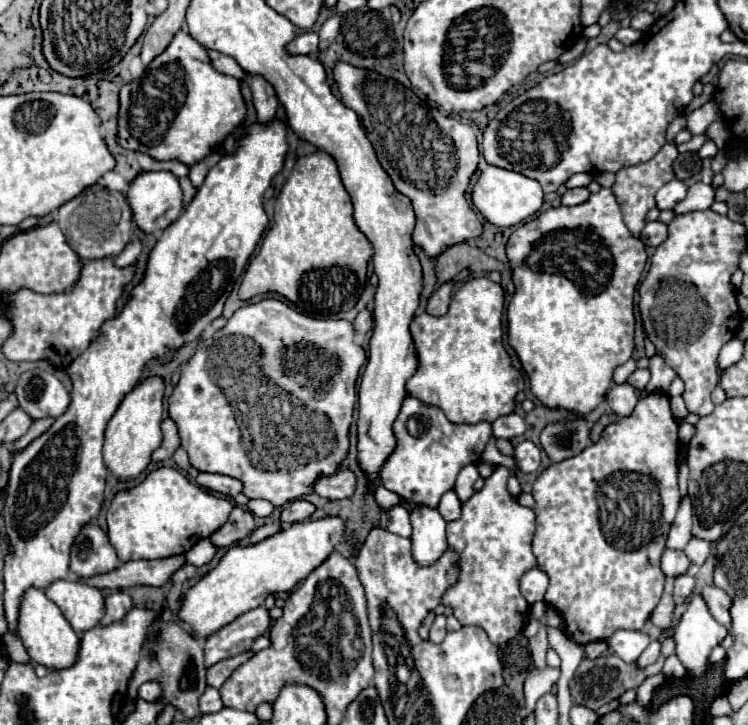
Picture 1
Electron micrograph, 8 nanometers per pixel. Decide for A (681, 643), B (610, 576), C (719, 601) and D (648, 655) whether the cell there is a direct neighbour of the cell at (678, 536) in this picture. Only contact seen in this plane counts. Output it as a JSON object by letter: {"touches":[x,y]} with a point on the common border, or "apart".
{"A":"apart","B":{"touches":[672,521]},"C":"apart","D":"apart"}

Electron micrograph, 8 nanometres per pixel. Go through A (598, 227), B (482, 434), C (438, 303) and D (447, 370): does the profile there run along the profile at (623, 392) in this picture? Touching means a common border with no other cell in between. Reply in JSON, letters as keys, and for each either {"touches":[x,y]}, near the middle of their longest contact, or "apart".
{"A":{"touches":[606,392]},"B":"apart","C":"apart","D":"apart"}

